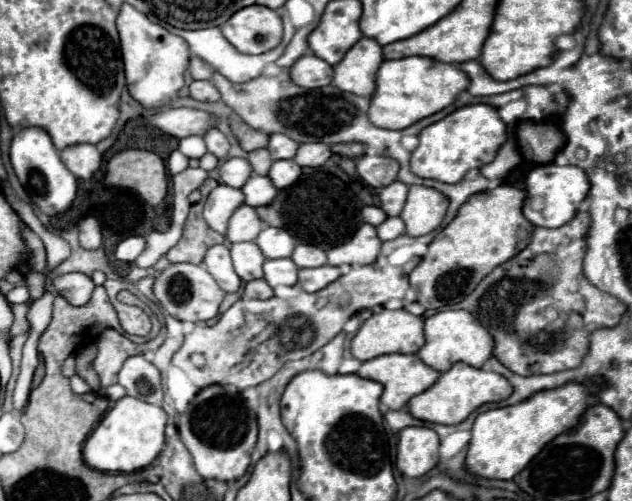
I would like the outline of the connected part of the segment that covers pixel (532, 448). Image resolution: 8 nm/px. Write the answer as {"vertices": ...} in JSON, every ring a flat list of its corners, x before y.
{"vertices":[[566,383,552,391,542,391,522,401,518,405,500,407,484,411,476,417,472,425,472,439,468,443,466,453,466,469,472,475,484,479,512,479,518,475,538,453,540,449,552,441,558,433,572,429,582,415,582,409,588,407,590,397,598,391,598,385,578,385]]}

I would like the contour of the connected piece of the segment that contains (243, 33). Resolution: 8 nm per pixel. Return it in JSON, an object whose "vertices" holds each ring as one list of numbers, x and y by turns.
{"vertices":[[250,5,240,9,220,27,240,53,266,53,282,41,282,19,274,9]]}

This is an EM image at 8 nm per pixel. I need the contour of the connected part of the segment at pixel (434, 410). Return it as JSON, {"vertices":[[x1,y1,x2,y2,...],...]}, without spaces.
{"vertices":[[458,363,450,371,442,373,440,379,430,389,412,397,408,401,408,411,420,421,442,423,442,425,458,425,470,413,474,413,480,405,504,401,510,397,510,393,512,393,512,385,506,381,506,377,502,377,494,371,484,371,484,369,470,367,466,363]]}

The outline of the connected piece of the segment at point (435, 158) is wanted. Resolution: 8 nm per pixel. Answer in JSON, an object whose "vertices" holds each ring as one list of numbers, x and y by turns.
{"vertices":[[466,105,450,113,438,123,428,125,420,133,420,145,414,149,410,167,418,177,438,179,442,183,458,183,474,167,494,161,498,149,506,143,506,123,492,105]]}

